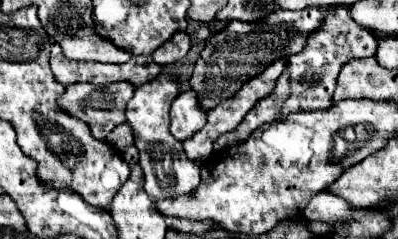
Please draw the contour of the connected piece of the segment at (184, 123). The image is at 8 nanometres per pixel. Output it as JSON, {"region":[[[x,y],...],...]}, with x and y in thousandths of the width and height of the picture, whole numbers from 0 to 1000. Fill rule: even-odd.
{"region":[[[482,377],[442,402],[427,452],[427,561],[442,586],[467,586],[518,519],[518,469],[497,444]]]}

